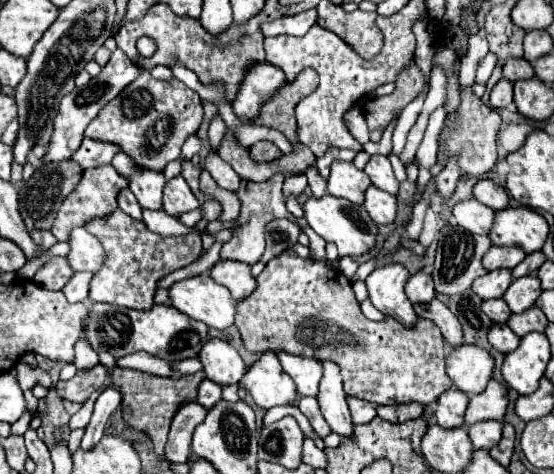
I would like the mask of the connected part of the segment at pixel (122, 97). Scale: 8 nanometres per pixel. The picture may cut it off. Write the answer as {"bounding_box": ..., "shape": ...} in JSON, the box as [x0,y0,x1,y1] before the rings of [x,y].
{"bounding_box":[86,61,202,171],"shape":[[[134,61],[136,67],[140,69],[140,75],[124,87],[124,91],[120,91],[120,95],[116,99],[112,99],[98,115],[96,119],[90,121],[90,125],[86,127],[86,137],[92,137],[96,141],[104,141],[104,143],[114,143],[118,145],[138,167],[142,169],[150,169],[150,171],[164,171],[166,163],[172,159],[180,157],[180,147],[184,145],[184,141],[194,135],[202,123],[202,101],[198,97],[196,91],[188,89],[182,81],[172,79],[172,81],[158,81],[154,79],[148,69],[144,69],[142,65],[138,65],[138,61]]]}

